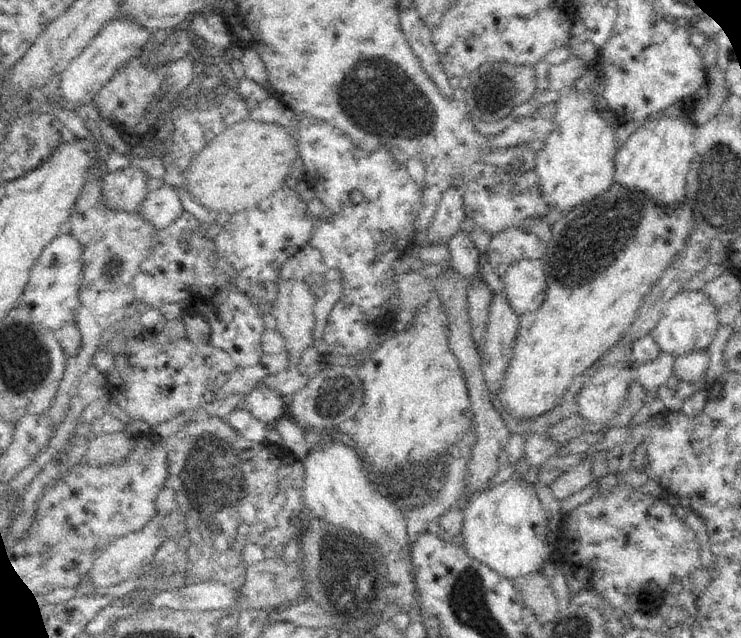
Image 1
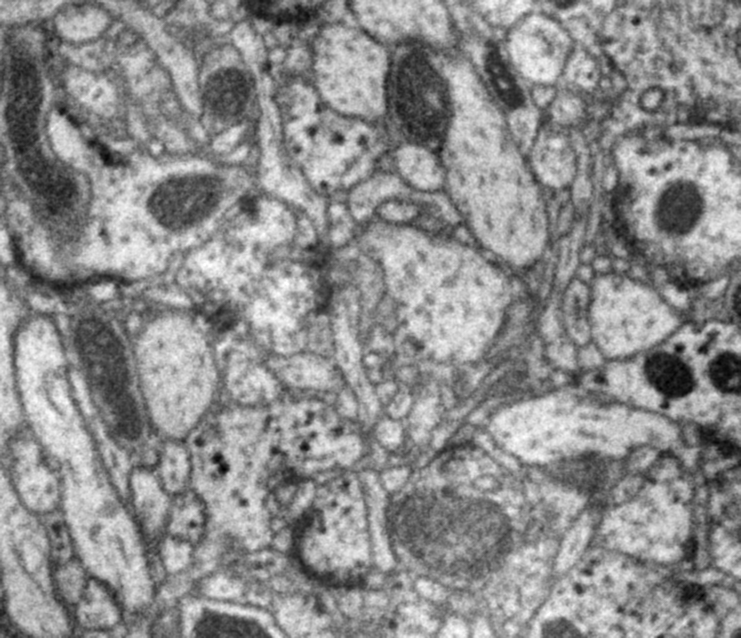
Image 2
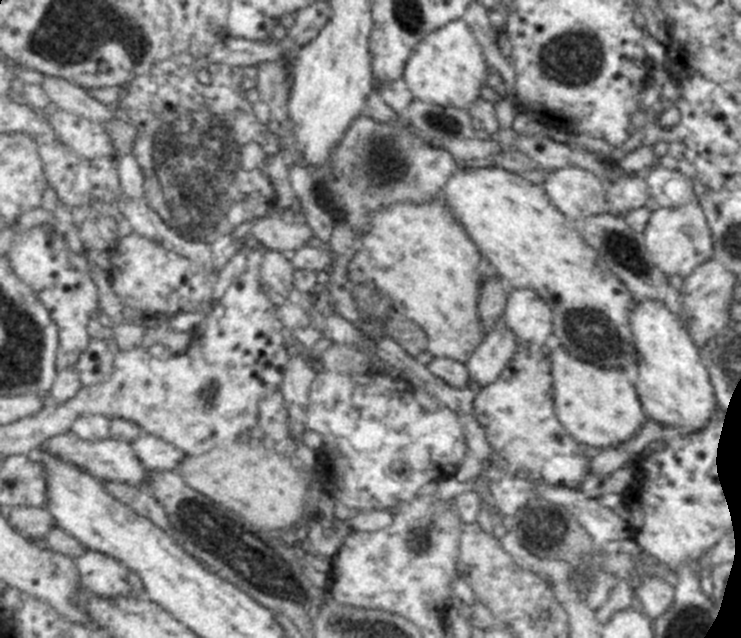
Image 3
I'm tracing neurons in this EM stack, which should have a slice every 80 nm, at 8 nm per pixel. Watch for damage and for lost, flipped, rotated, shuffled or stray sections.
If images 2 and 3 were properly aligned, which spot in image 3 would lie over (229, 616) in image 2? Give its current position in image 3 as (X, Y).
(43, 361)

